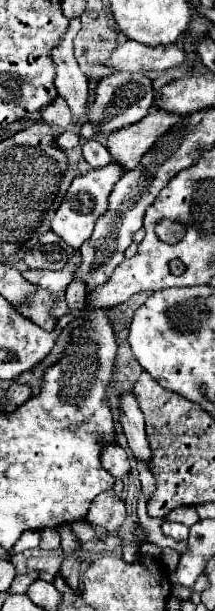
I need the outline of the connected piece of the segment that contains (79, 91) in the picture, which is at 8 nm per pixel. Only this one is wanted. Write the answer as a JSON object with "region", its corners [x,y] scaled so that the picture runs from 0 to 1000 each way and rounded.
{"region":[[[372,29],[326,33],[326,46],[307,52],[307,59],[288,62],[288,69],[251,79],[251,101],[270,108],[270,121],[260,121],[260,147],[270,154],[316,167],[335,187],[381,196],[400,190],[409,180],[409,160],[419,160],[419,147],[409,147],[409,131],[400,124],[372,118],[344,85],[335,85],[335,65],[372,49]]]}

